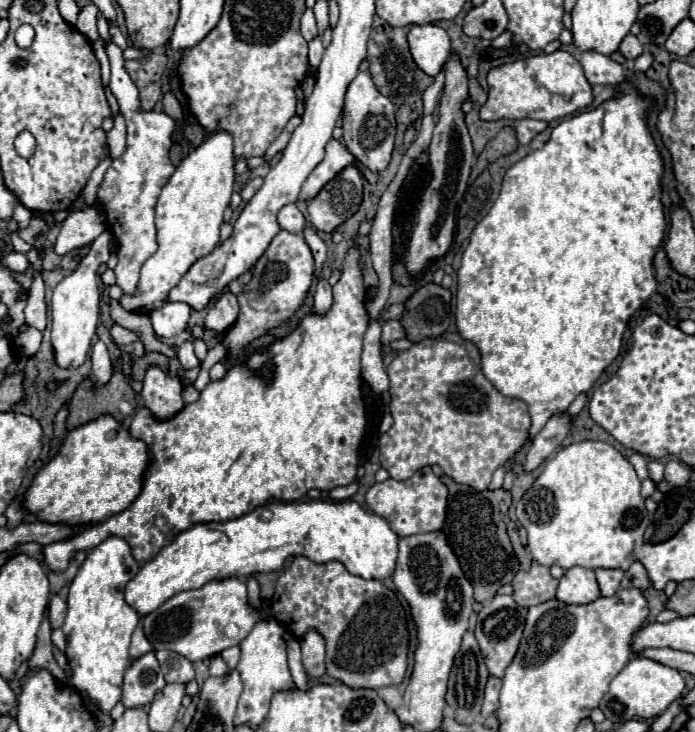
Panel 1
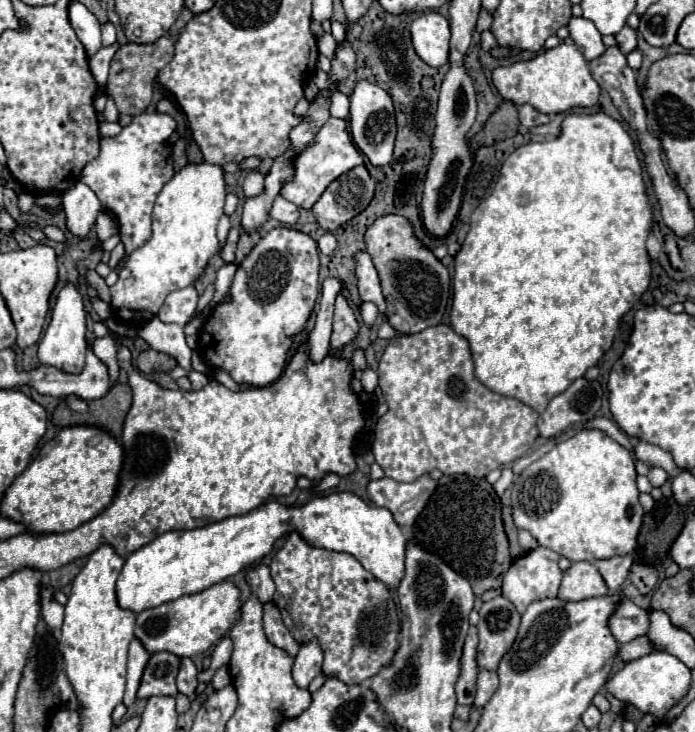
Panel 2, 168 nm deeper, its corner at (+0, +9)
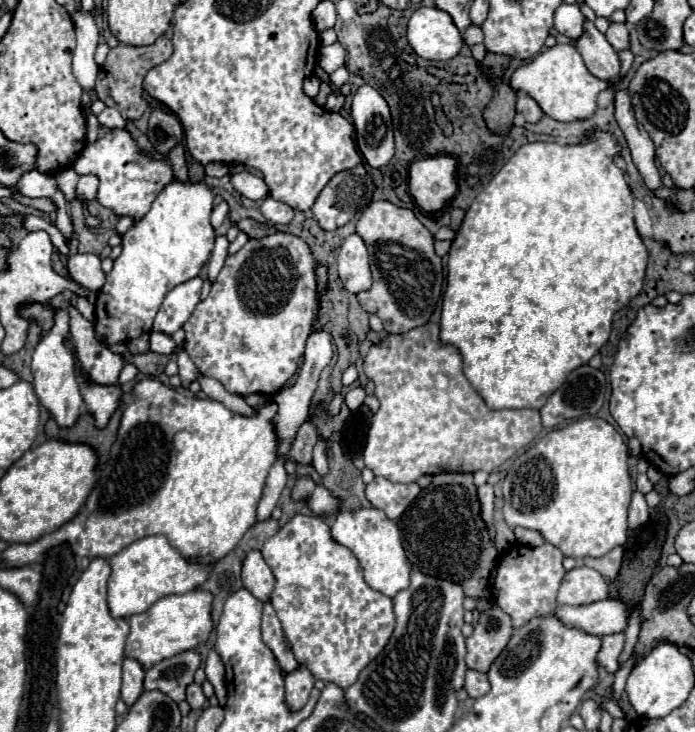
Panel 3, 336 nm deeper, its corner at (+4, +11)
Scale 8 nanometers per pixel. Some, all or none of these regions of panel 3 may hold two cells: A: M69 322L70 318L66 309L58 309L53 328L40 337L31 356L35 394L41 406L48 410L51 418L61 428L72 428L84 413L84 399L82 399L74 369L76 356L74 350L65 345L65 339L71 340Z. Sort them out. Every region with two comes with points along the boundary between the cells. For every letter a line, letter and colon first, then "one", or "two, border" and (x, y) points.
A: one

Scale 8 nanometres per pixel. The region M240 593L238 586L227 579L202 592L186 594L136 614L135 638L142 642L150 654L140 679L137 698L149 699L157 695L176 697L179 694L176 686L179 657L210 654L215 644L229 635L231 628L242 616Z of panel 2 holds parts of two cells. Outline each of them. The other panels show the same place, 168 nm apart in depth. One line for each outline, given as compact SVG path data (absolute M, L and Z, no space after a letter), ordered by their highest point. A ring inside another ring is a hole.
M227 579L202 592L186 594L156 608L143 610L136 614L135 638L142 642L149 654L165 651L191 658L201 653L210 654L215 644L229 635L231 628L242 616L240 593L238 586Z
M154 652L146 663L141 676L137 698L149 699L152 696L179 694L176 677L179 669L179 656L171 652Z

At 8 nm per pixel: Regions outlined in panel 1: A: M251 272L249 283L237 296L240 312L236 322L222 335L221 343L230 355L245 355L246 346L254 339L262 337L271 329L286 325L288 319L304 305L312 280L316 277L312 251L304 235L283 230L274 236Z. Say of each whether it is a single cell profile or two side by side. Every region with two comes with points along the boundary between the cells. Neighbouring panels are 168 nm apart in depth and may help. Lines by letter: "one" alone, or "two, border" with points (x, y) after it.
A: one

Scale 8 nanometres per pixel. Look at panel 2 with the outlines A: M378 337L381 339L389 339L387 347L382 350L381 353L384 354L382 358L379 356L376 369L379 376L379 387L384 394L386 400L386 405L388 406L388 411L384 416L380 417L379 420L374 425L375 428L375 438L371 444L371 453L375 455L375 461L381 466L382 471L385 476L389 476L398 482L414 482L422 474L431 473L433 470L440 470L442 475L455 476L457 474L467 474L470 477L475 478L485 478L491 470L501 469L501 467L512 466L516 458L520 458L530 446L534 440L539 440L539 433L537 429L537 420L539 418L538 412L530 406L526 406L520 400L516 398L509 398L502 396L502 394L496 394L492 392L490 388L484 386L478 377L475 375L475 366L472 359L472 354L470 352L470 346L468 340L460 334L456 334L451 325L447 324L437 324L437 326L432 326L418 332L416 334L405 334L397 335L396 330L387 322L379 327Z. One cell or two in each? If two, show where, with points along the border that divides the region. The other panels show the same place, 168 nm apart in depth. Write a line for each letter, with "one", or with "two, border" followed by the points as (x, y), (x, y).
A: one

